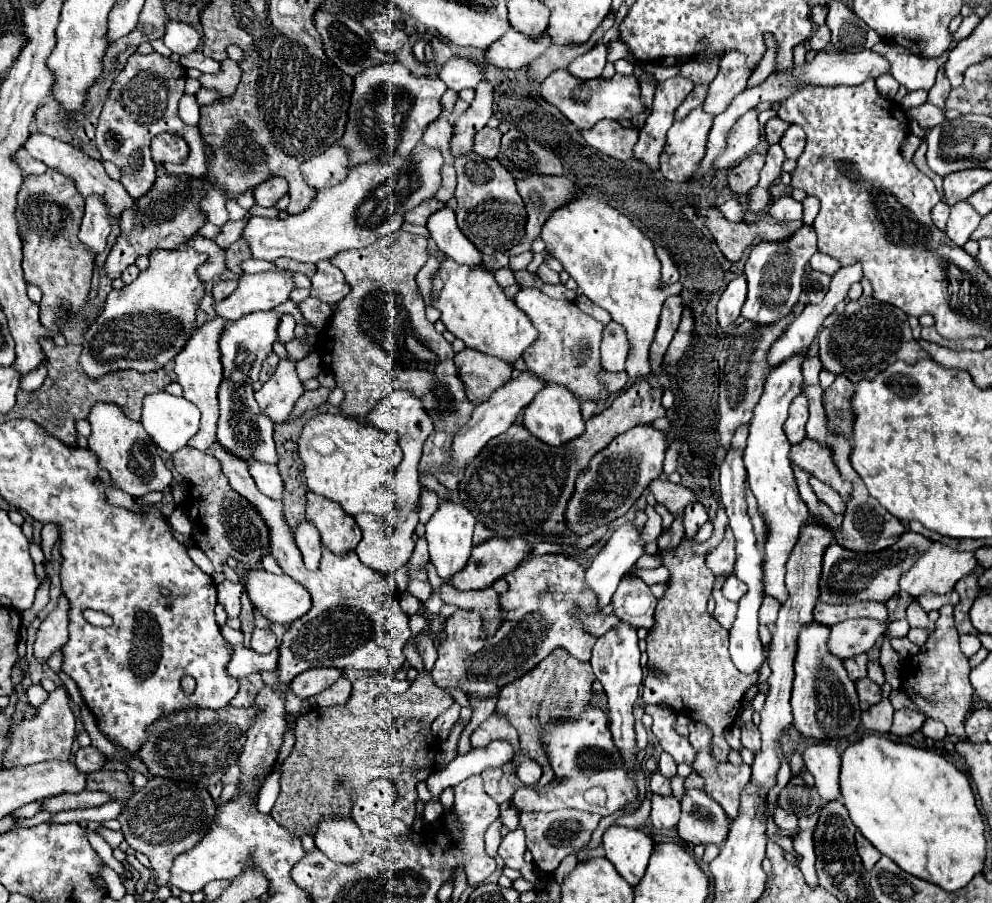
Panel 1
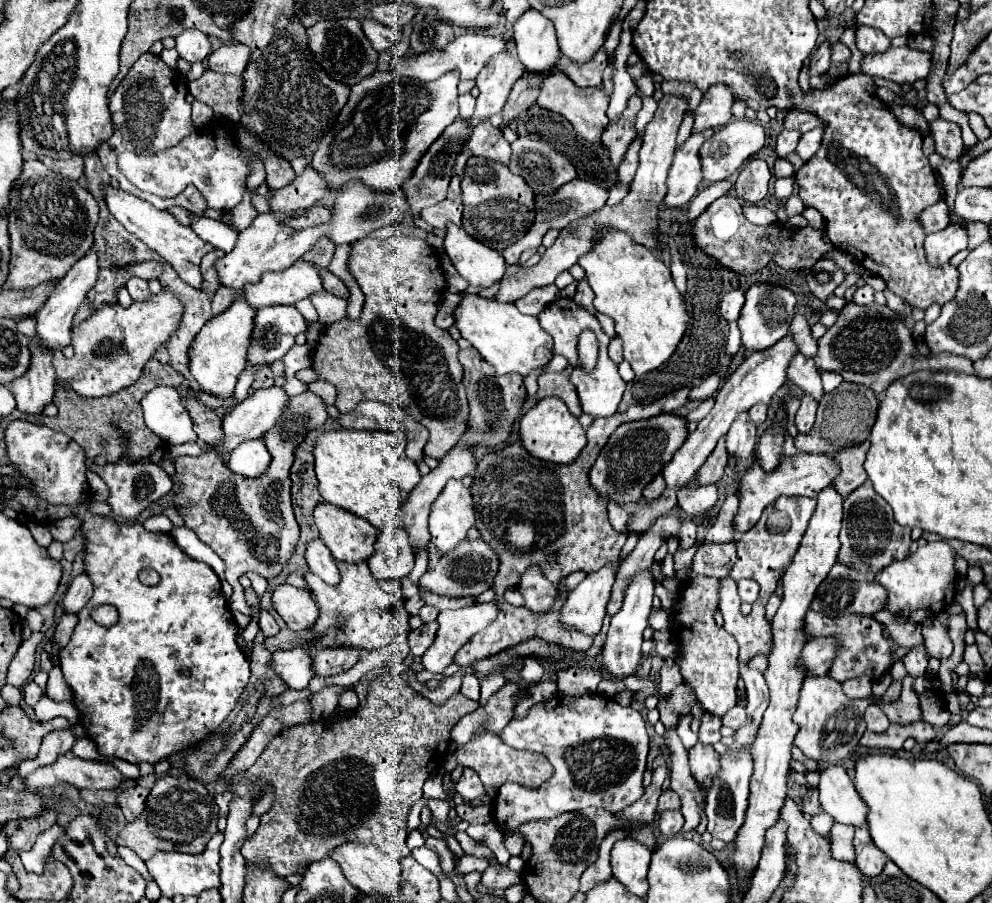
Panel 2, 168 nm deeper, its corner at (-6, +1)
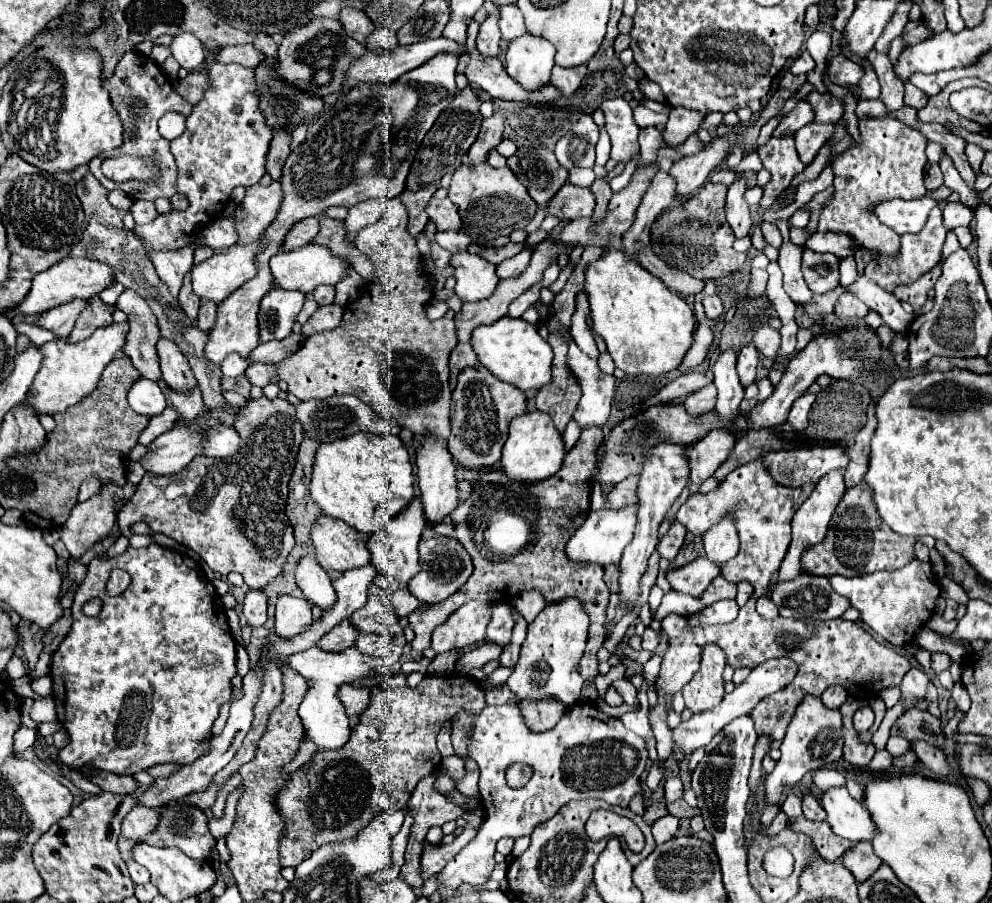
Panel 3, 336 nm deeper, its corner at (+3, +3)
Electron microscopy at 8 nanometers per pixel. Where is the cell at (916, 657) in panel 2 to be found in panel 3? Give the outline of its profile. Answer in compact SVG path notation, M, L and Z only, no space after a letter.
M911 668L903 676L903 680L901 680L901 700L903 700L905 710L911 710L917 702L921 702L925 698L927 684L929 684L929 676L925 676L921 668Z

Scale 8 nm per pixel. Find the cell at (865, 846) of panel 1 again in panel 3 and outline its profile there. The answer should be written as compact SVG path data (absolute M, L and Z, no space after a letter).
M859 842L843 856L843 864L851 870L855 880L861 884L881 866L881 860L875 856L871 842Z

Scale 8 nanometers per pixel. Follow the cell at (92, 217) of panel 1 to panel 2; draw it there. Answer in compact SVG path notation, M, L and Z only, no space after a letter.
M92 244L92 248L84 254L84 258L80 258L72 268L70 272L66 274L64 280L60 280L54 288L54 292L50 294L48 302L40 308L40 312L36 314L36 320L38 320L38 326L36 326L36 334L38 334L38 340L54 350L56 346L64 348L70 344L70 330L72 330L72 318L78 310L78 306L82 304L82 300L86 298L88 290L96 284L98 280L98 272L100 272L100 266L98 266L98 250L96 246Z

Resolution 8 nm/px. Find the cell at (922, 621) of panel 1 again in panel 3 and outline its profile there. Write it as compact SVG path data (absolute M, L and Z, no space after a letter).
M933 654L933 658L931 658L931 670L935 674L941 674L943 670L949 670L949 666L951 666L951 658L947 654Z

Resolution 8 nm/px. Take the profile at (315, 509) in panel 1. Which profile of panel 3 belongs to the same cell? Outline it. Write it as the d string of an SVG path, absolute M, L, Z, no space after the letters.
M329 516L319 518L311 530L311 540L315 546L315 560L325 572L347 572L351 568L361 568L369 564L369 550L365 542L367 534L351 528L343 520Z

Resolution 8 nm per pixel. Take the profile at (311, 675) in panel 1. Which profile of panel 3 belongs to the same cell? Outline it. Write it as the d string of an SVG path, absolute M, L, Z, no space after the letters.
M343 620L339 622L339 626L333 626L327 634L323 634L317 642L317 646L321 650L329 650L329 652L341 652L345 648L351 648L355 644L359 636L359 630L349 622L349 620Z

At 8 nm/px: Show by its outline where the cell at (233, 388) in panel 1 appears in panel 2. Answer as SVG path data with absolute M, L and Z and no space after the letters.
M266 306L258 310L246 354L246 366L258 366L262 362L282 358L300 332L306 332L306 322L296 306Z

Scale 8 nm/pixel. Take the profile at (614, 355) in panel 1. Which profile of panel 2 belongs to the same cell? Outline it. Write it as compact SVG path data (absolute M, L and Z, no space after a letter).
M614 336L614 338L610 340L608 356L610 356L616 364L620 364L620 362L622 362L622 340L620 340L620 336Z

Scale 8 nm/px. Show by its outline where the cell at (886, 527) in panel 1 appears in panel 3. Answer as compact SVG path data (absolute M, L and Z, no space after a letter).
M861 482L853 488L847 488L841 504L831 518L827 536L823 538L823 542L819 542L819 546L809 546L803 550L801 566L803 572L813 576L841 574L847 578L871 574L877 570L899 570L911 560L915 560L915 542L915 538L903 538L885 526L885 522L875 510L871 486L867 486L867 482Z

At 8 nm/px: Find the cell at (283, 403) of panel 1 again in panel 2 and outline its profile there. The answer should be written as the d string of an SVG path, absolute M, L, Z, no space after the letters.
M280 386L256 390L230 414L222 418L224 424L224 452L254 438L262 438L282 416L290 396Z

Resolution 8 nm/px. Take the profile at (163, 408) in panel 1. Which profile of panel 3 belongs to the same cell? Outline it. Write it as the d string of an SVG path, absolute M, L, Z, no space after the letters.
M139 378L133 382L133 386L127 392L129 406L145 416L157 416L165 410L165 396L157 382L151 382L147 378Z

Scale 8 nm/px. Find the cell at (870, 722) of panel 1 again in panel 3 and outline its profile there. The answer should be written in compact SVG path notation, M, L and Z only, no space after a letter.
M861 706L853 716L853 728L857 732L865 732L871 728L871 724L873 724L873 710L869 706Z

